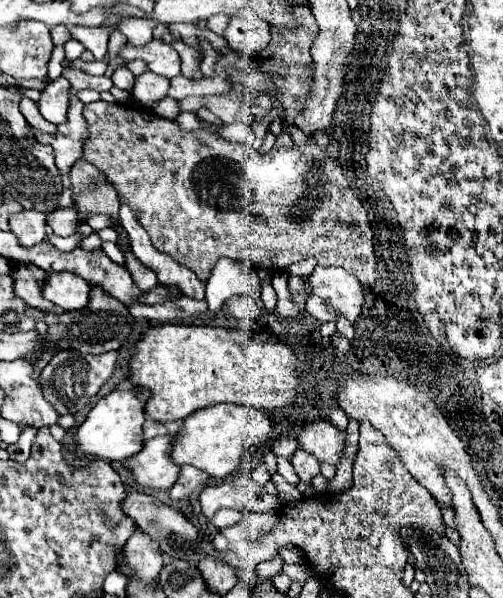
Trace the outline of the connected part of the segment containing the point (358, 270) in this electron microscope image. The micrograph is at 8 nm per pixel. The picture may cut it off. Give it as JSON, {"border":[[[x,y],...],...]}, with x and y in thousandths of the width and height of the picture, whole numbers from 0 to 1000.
{"border":[[[185,171],[169,177],[169,201],[173,201],[173,217],[177,227],[165,234],[165,268],[197,281],[213,304],[229,311],[237,334],[249,334],[252,344],[268,351],[268,361],[276,375],[292,385],[304,411],[328,425],[336,425],[344,435],[352,435],[360,445],[380,448],[400,472],[412,472],[419,462],[423,445],[431,441],[435,431],[459,431],[475,438],[499,438],[507,448],[539,452],[539,448],[575,448],[583,438],[594,438],[602,431],[622,428],[634,445],[678,445],[690,455],[706,452],[706,462],[714,472],[738,472],[738,462],[750,455],[773,455],[773,448],[813,448],[813,435],[801,435],[801,405],[781,405],[781,395],[738,365],[738,344],[734,338],[722,338],[702,324],[702,281],[686,278],[686,271],[670,271],[650,264],[646,251],[634,244],[586,244],[575,251],[539,251],[527,261],[491,251],[475,237],[451,237],[443,231],[419,227],[408,217],[388,217],[388,221],[364,221],[360,214],[348,211],[344,201],[320,197],[304,191],[304,184],[260,184],[256,177],[245,174],[213,174],[213,171]]]}

